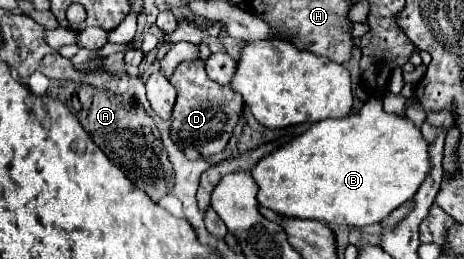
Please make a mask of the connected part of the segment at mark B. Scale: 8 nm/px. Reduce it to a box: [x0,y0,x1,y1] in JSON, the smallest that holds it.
[252,97,432,227]

